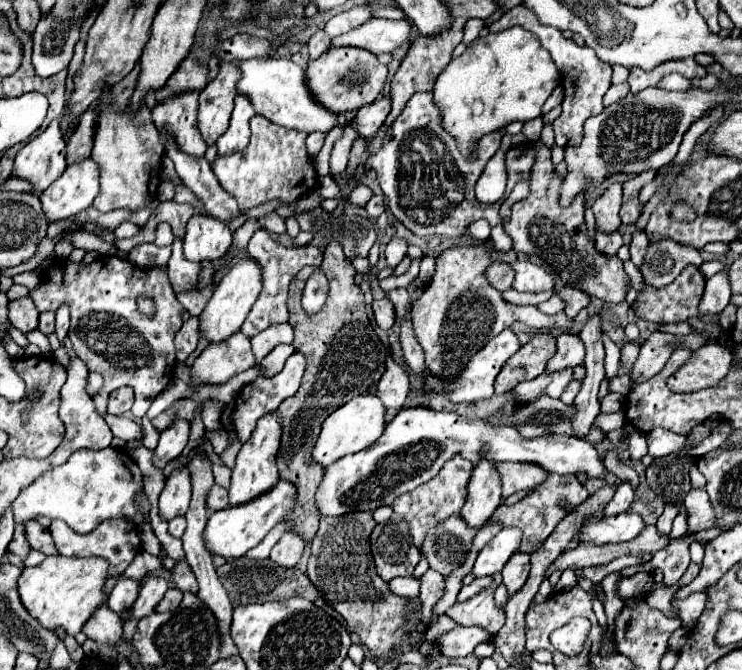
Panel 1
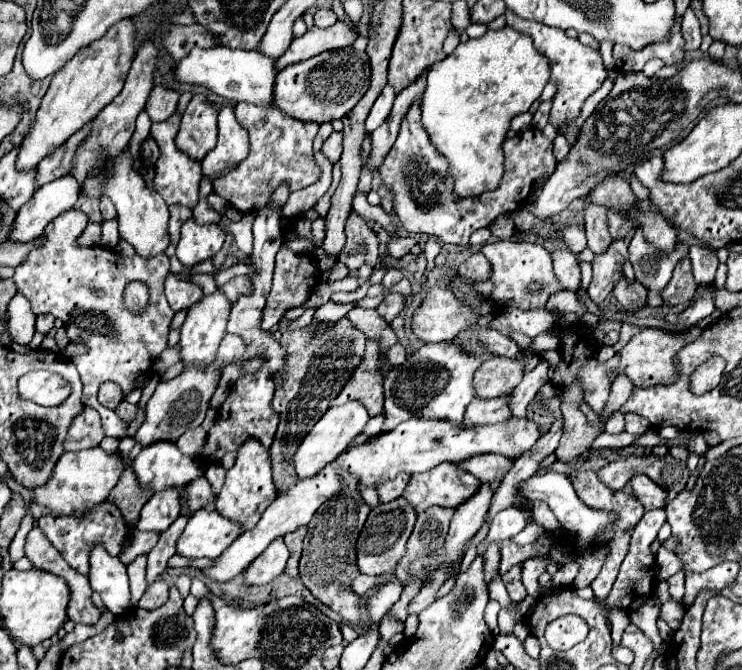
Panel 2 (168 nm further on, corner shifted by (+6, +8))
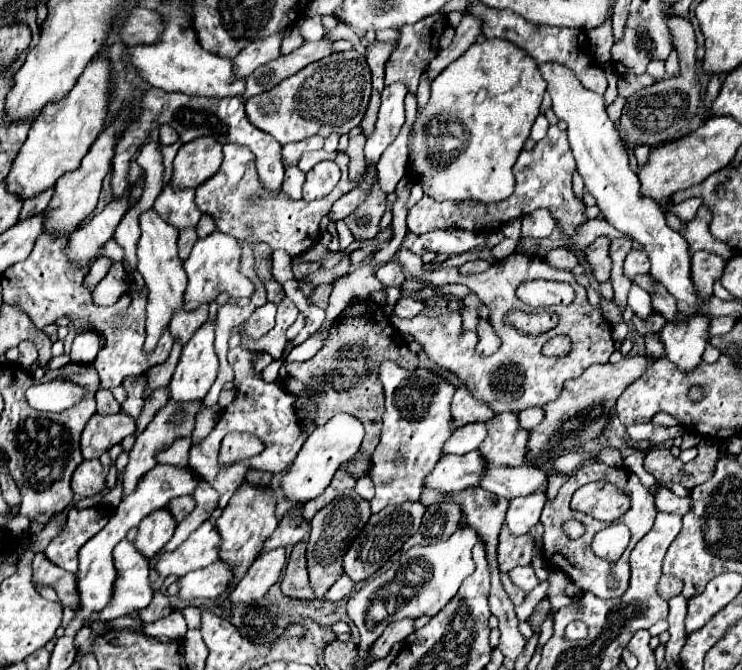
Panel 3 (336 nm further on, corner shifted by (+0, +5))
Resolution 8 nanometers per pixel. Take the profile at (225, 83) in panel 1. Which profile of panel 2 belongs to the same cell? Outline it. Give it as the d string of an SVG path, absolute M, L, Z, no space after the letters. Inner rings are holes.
M198 93L188 103L182 115L176 145L192 155L192 159L202 159L216 145L218 113L220 111L212 107L212 101L206 97L206 93Z

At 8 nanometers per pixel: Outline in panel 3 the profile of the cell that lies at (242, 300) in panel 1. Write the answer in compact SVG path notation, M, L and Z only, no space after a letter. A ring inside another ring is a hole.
M208 320L182 348L182 358L170 382L170 398L176 402L202 402L218 374L214 352L216 322Z

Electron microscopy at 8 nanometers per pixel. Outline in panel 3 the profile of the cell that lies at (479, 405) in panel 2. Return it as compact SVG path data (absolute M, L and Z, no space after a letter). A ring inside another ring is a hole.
M466 424L446 440L446 446L442 446L442 454L458 454L458 456L468 454L472 450L478 450L484 438L486 424Z

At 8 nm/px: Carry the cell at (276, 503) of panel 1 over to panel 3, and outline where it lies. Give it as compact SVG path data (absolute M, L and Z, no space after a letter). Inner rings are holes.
M206 520L176 550L160 554L156 572L160 578L168 578L170 574L180 578L192 570L206 568L218 560L218 550L216 550L218 546L220 546L220 536L212 520Z

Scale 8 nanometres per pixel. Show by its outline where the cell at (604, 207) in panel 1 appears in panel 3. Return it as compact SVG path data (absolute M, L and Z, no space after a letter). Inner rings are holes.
M600 236L598 240L594 240L586 250L584 250L584 260L588 262L588 266L592 268L592 276L598 282L606 282L610 276L610 256L608 256L608 246L610 246L610 238Z

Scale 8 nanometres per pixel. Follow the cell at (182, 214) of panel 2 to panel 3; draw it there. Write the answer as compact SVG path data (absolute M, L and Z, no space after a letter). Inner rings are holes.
M188 228L188 230L182 230L182 232L180 232L178 252L180 252L180 260L182 260L182 262L190 256L190 250L192 250L192 246L194 246L196 240L198 240L198 236L196 236L196 230L194 230L194 228Z

